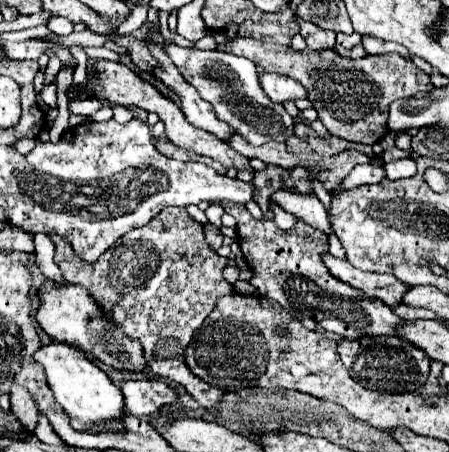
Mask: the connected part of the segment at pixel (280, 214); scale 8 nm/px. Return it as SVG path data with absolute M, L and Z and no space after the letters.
M271 203L271 211L275 213L275 223L281 227L281 229L293 229L295 227L295 217L291 213L287 213L285 209L281 209L277 203Z

